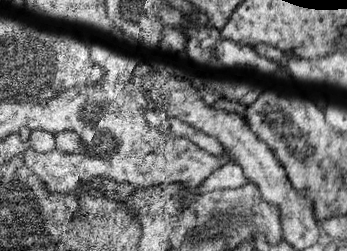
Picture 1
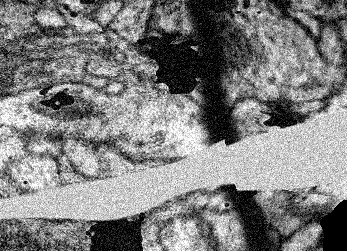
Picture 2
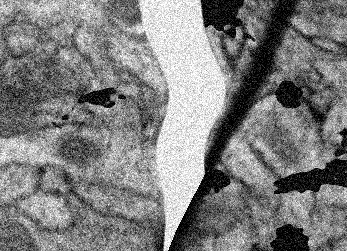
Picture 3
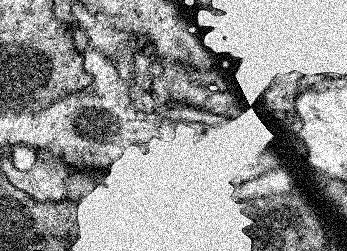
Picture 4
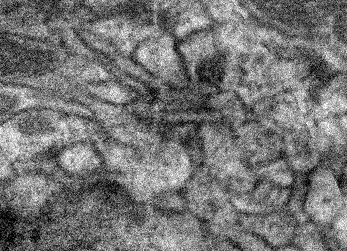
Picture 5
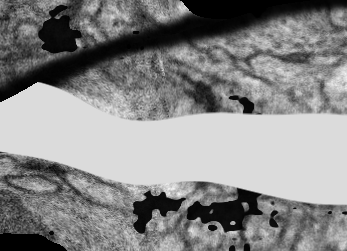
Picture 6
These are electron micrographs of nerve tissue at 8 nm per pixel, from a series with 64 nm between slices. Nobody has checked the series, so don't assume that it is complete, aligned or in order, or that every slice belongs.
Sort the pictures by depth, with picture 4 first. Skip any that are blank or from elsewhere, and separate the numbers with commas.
4, 1, 3, 2, 6, 5

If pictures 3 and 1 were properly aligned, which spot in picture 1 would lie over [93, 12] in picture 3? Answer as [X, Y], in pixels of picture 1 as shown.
[101, 17]

